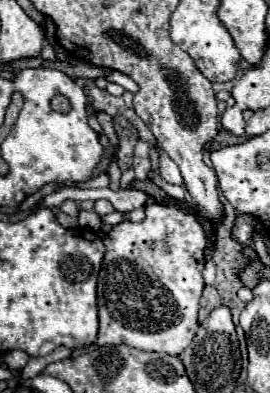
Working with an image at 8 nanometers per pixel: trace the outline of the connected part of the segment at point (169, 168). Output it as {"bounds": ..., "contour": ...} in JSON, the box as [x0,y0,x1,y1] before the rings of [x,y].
{"bounds":[156,147,182,185],"contour":[[[156,147],[156,151],[158,151],[158,157],[160,157],[158,171],[160,171],[162,179],[166,179],[168,183],[174,183],[174,185],[182,185],[182,175],[180,175],[180,169],[176,167],[176,163],[160,147]]]}

